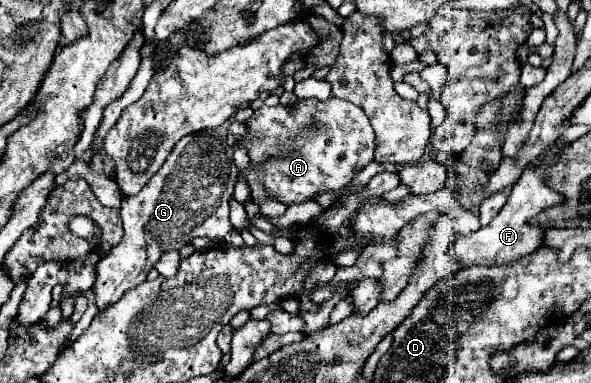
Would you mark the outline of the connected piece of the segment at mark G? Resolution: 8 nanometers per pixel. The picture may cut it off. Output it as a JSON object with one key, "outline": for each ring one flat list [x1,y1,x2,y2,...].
{"outline":[[250,107,242,109,220,127,204,129,180,139,156,177,152,177,138,195,122,199,120,215,124,219,124,237,120,245,112,247,112,251,96,263,96,281,92,291,98,313,110,303,116,303,124,291,144,283,144,277,164,251,178,251,194,237,208,237,210,241,220,243,224,235,232,231,228,221,228,199,234,193,238,167,226,145,226,133,232,121,246,121,252,113,254,111]]}

